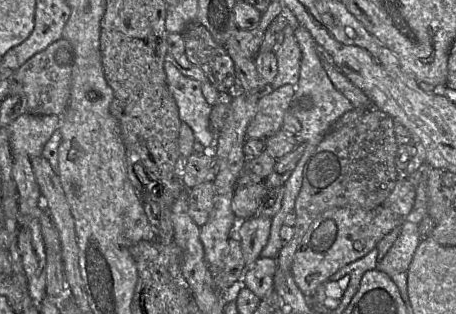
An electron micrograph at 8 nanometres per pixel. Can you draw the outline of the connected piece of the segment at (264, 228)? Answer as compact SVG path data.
M255 215L238 221L234 235L241 243L246 271L261 257L261 252L269 239L272 218Z

